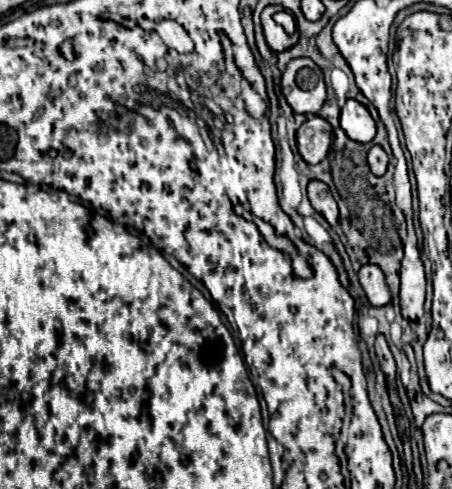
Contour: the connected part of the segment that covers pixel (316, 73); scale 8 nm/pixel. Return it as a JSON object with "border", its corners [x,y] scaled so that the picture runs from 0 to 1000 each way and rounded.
{"border":[[[646,121],[624,149],[624,194],[650,231],[699,235],[721,207],[721,174],[708,137],[681,121]]]}

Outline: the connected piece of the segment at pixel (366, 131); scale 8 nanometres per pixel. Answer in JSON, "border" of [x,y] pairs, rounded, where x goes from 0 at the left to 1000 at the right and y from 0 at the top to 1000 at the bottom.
{"border":[[[770,202],[757,219],[752,256],[765,268],[765,276],[792,292],[819,292],[832,276],[832,252],[819,227],[788,202]]]}

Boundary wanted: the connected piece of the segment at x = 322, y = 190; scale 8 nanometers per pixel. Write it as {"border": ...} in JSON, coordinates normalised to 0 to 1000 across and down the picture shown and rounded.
{"border":[[[686,370],[681,378],[681,407],[690,415],[690,423],[712,436],[721,444],[721,452],[739,464],[748,456],[748,419],[726,387],[721,374],[712,370]]]}

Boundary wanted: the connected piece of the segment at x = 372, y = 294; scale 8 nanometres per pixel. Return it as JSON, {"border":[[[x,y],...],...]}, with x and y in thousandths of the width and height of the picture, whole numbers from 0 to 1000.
{"border":[[[805,542],[792,554],[792,566],[796,566],[796,583],[801,583],[819,624],[845,628],[845,624],[863,620],[863,595],[858,595],[858,583],[850,575],[850,558],[841,554],[841,546]]]}

